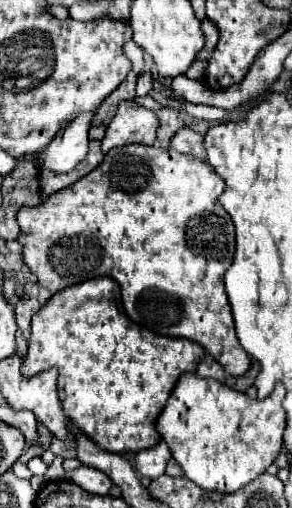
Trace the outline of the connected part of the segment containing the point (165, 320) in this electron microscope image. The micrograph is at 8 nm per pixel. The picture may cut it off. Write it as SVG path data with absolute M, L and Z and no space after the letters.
M128 145L128 147L118 147L106 153L102 159L102 165L98 165L94 171L90 171L86 177L76 181L74 185L50 195L46 201L42 201L38 207L22 207L18 211L18 225L20 225L20 235L18 243L22 245L22 259L30 267L30 271L38 277L38 283L44 285L48 291L56 293L60 289L66 289L70 285L94 279L98 275L112 277L120 289L122 289L122 305L126 303L126 315L140 327L146 327L148 331L156 335L166 335L166 337L186 337L190 341L196 341L202 345L222 367L228 375L240 377L242 373L248 371L250 367L250 357L242 349L236 331L234 331L234 319L230 311L230 303L224 291L224 273L234 257L234 225L230 215L224 211L224 207L218 203L218 197L224 191L224 181L218 177L218 173L204 161L196 159L194 155L184 155L176 151L162 151L162 147L148 147L148 145Z

